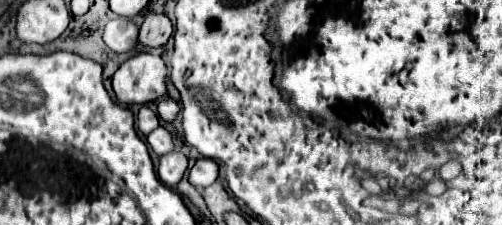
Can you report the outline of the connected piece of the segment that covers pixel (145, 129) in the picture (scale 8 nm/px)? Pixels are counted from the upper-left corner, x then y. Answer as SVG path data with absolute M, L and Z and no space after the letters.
M144 105L144 107L140 109L140 113L138 113L138 131L140 131L142 135L148 135L148 133L150 133L154 127L158 127L158 125L160 125L158 115Z

